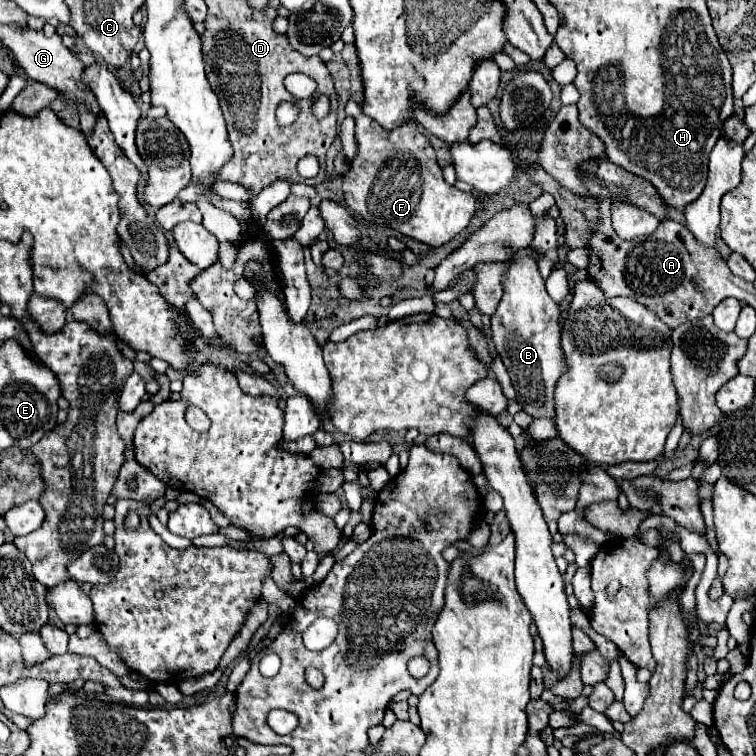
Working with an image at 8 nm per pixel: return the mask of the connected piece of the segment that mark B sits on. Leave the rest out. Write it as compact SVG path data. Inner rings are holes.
M518 258L508 268L504 296L492 316L492 340L508 368L522 410L532 418L554 420L554 390L560 376L568 372L566 356L560 346L560 306L548 296L532 258Z

